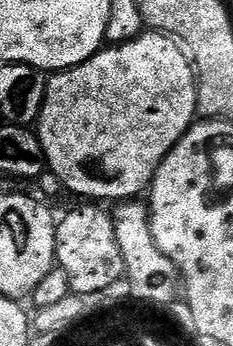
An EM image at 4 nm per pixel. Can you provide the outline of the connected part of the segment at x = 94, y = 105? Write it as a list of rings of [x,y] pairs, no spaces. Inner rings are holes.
[[[146,30],[138,38],[134,38],[130,42],[125,44],[113,44],[111,46],[101,47],[100,51],[94,53],[86,62],[82,62],[78,66],[73,68],[65,68],[63,72],[57,72],[55,74],[48,76],[48,85],[46,86],[46,98],[44,99],[44,105],[42,106],[42,114],[38,121],[38,135],[40,141],[42,142],[42,150],[46,150],[46,158],[48,159],[48,171],[58,174],[58,178],[62,178],[65,189],[69,193],[73,192],[74,195],[80,196],[76,198],[83,198],[88,202],[108,202],[104,200],[112,200],[111,202],[128,202],[141,192],[141,194],[147,193],[149,191],[152,179],[156,177],[156,171],[158,166],[168,157],[170,150],[177,144],[182,137],[188,132],[189,128],[192,127],[194,121],[197,119],[198,109],[196,107],[196,73],[194,71],[194,65],[185,49],[181,47],[179,43],[173,37],[166,36],[162,32],[153,32],[151,30]]]

